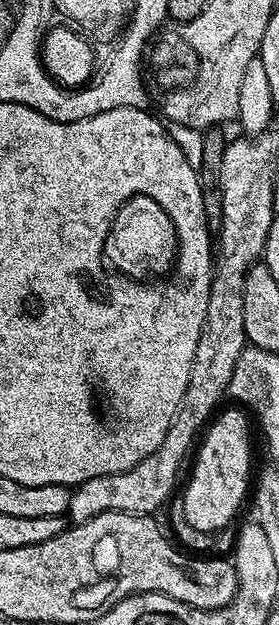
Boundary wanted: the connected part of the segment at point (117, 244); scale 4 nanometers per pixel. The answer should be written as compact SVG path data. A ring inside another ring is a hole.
M129 197L118 208L118 214L110 225L104 250L105 260L111 261L125 278L150 283L165 278L175 268L177 256L178 236L168 211L147 197Z

